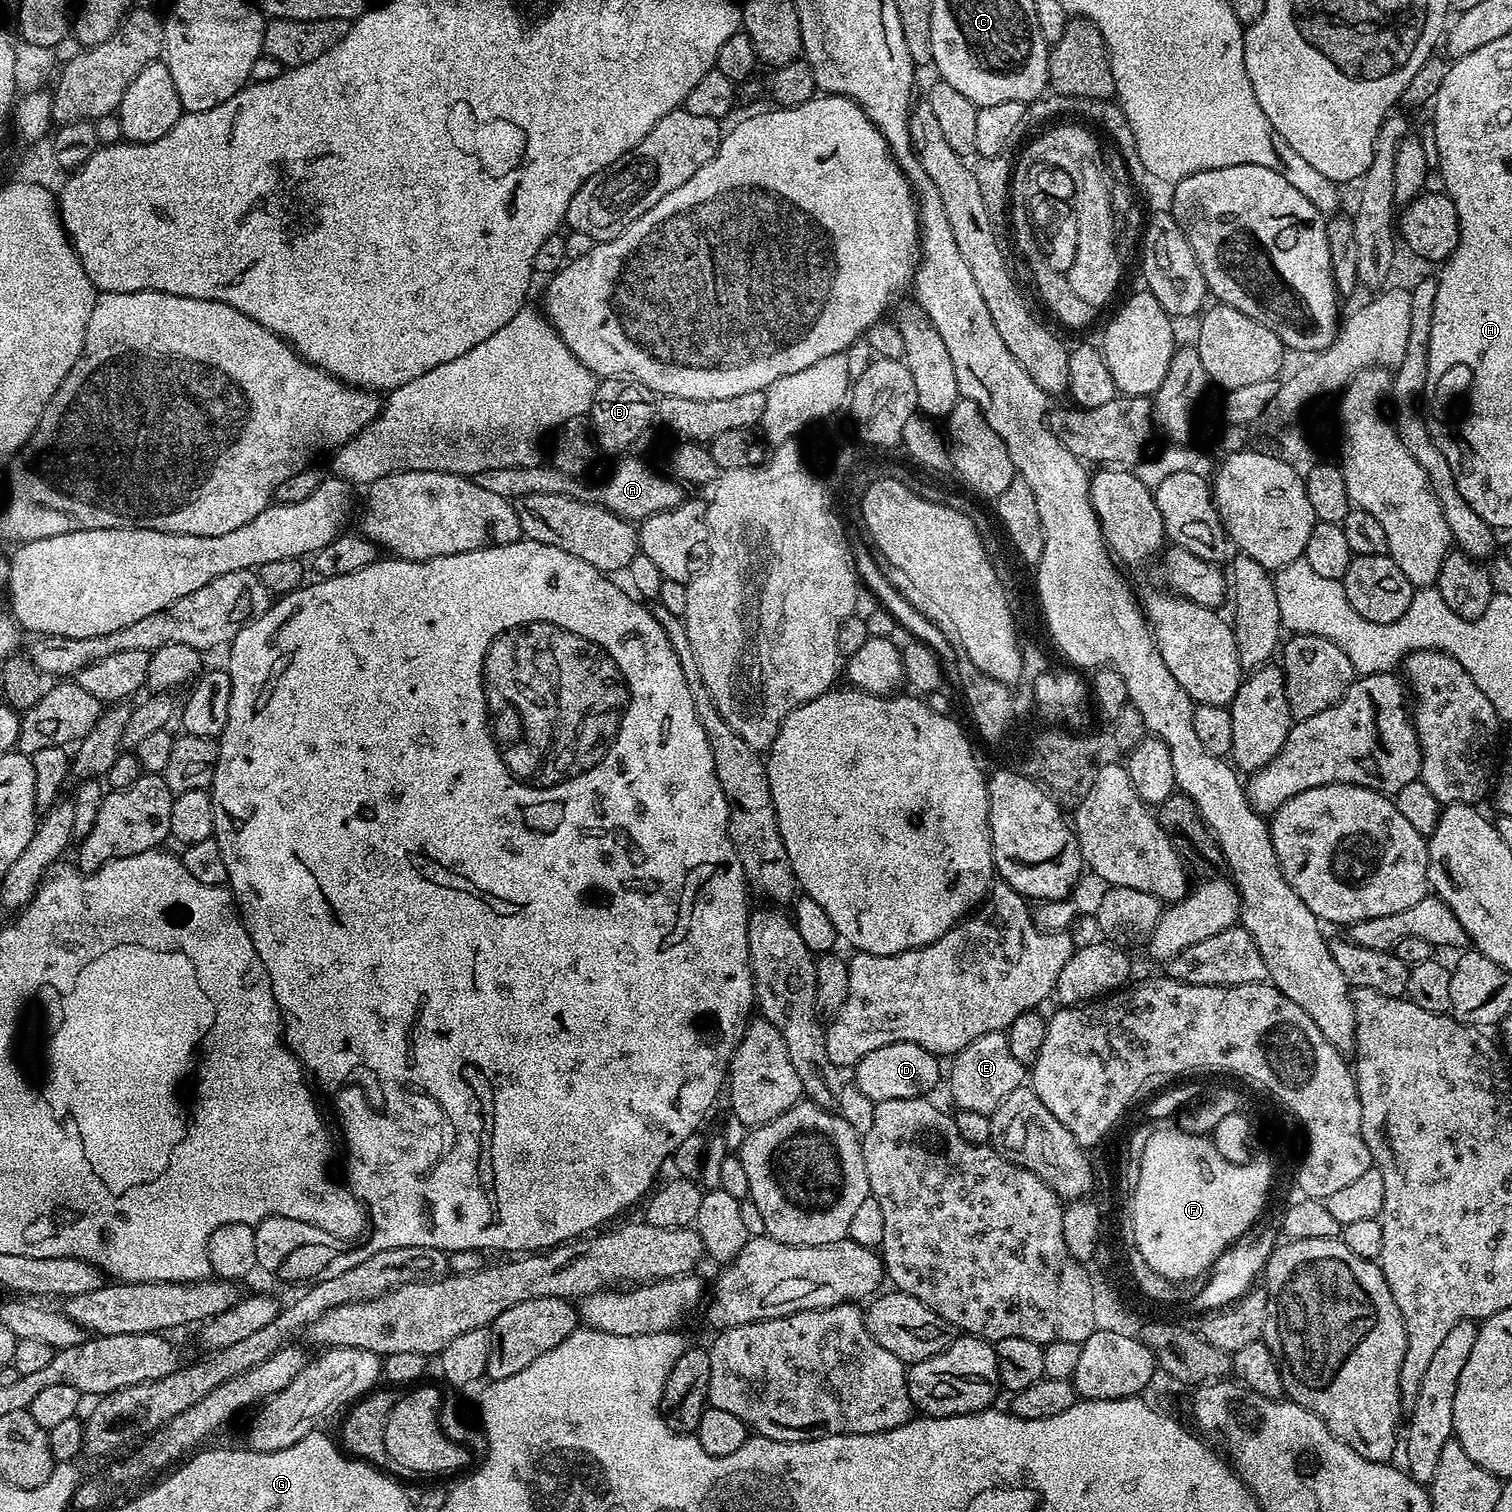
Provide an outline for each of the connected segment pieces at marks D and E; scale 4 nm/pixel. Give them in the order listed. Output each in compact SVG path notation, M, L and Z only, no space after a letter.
M898 1042L897 1044L891 1044L890 1046L882 1046L878 1050L870 1050L870 1054L866 1054L866 1058L862 1058L855 1064L854 1066L854 1073L856 1072L856 1080L854 1080L854 1086L858 1090L862 1090L862 1094L866 1094L866 1098L870 1098L874 1101L882 1101L882 1100L889 1100L890 1098L914 1098L915 1096L924 1098L929 1095L928 1091L931 1090L932 1087L935 1086L936 1083L941 1083L942 1080L942 1072L940 1076L940 1064L941 1061L938 1059L936 1053L931 1052L930 1050L926 1050L922 1046L918 1046L914 1042Z
M991 1032L982 1034L982 1038L974 1038L970 1046L955 1053L952 1062L952 1073L949 1076L947 1073L946 1084L948 1080L948 1088L952 1091L952 1100L956 1103L957 1109L965 1108L991 1114L1026 1080L1026 1065L1018 1062L1018 1058L1014 1058L1010 1042L1004 1032Z

